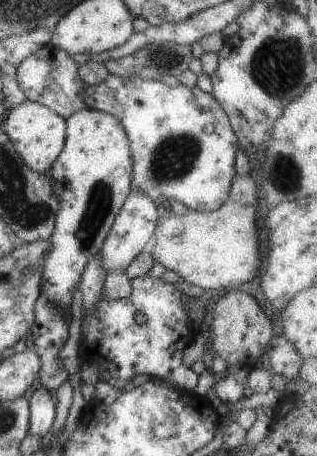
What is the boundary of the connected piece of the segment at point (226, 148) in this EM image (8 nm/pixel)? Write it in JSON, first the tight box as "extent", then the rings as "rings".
{"extent":[82,73,239,212],"rings":[[[108,73],[100,84],[86,85],[82,96],[85,107],[113,115],[125,130],[132,157],[131,190],[146,193],[157,207],[160,200],[175,199],[198,212],[213,211],[225,201],[235,176],[234,157],[239,141],[226,113],[210,93],[199,90],[196,85],[192,88],[183,84],[169,87],[158,79],[120,78]]]}

